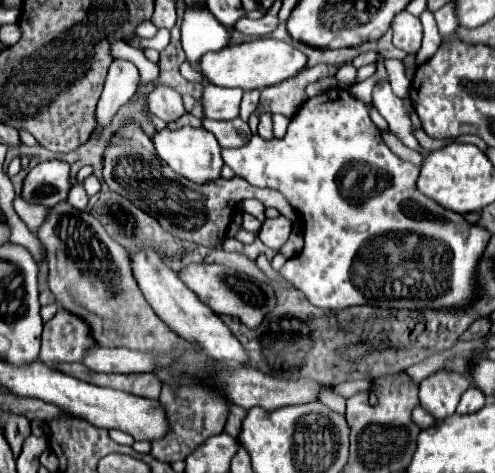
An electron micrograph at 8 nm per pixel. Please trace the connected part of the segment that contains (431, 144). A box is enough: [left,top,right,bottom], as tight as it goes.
[415,130,451,150]

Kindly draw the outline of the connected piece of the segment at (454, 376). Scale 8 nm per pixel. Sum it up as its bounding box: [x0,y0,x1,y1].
[419,370,469,420]

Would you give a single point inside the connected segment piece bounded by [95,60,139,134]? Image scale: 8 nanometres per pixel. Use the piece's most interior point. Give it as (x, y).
(122, 80)

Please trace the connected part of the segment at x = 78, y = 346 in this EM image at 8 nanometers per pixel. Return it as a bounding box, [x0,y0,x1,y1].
[39,308,98,368]

